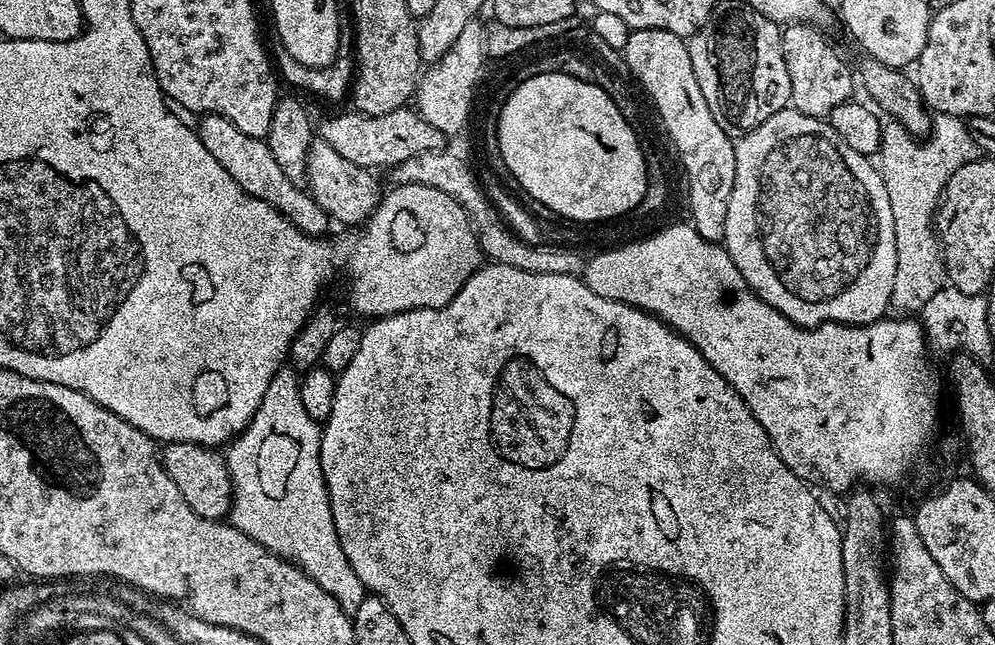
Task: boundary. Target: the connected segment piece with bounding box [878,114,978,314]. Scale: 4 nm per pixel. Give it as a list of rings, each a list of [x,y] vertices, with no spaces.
[[[936,114],[932,116],[932,131],[927,138],[911,136],[901,124],[888,122],[882,130],[882,142],[878,153],[878,167],[880,177],[886,186],[886,194],[890,197],[890,214],[894,214],[894,242],[898,254],[898,266],[894,270],[894,294],[891,307],[901,308],[901,313],[916,314],[920,309],[938,294],[940,288],[945,287],[944,254],[940,251],[940,241],[934,227],[934,217],[940,202],[940,195],[944,193],[946,182],[958,166],[968,160],[977,159],[976,143],[970,138],[967,123],[959,116]]]

